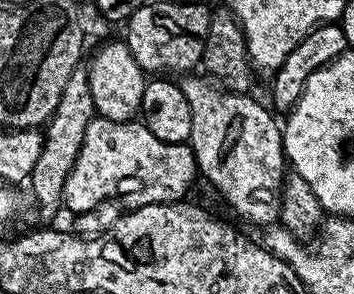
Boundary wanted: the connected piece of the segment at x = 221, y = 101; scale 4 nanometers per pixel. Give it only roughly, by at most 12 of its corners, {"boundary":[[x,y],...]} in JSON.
{"boundary":[[202,74],[178,85],[198,174],[251,223],[279,217],[280,120]]}

